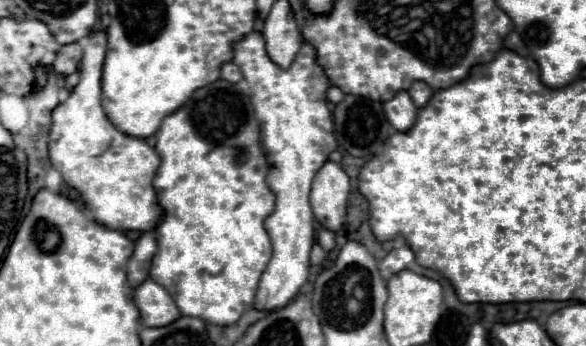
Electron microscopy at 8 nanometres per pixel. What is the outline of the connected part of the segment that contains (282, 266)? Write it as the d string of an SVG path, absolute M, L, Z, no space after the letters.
M252 30L236 40L232 48L232 62L240 68L248 84L254 116L262 132L262 148L268 156L270 172L266 184L276 198L274 212L264 220L264 228L272 242L272 258L262 272L252 306L256 310L276 312L290 304L308 280L310 272L310 250L316 242L316 224L310 208L310 184L314 174L338 148L334 120L326 100L330 80L324 74L324 68L316 62L316 50L310 44L300 46L300 52L290 68L280 68L270 60L264 36L258 30Z

